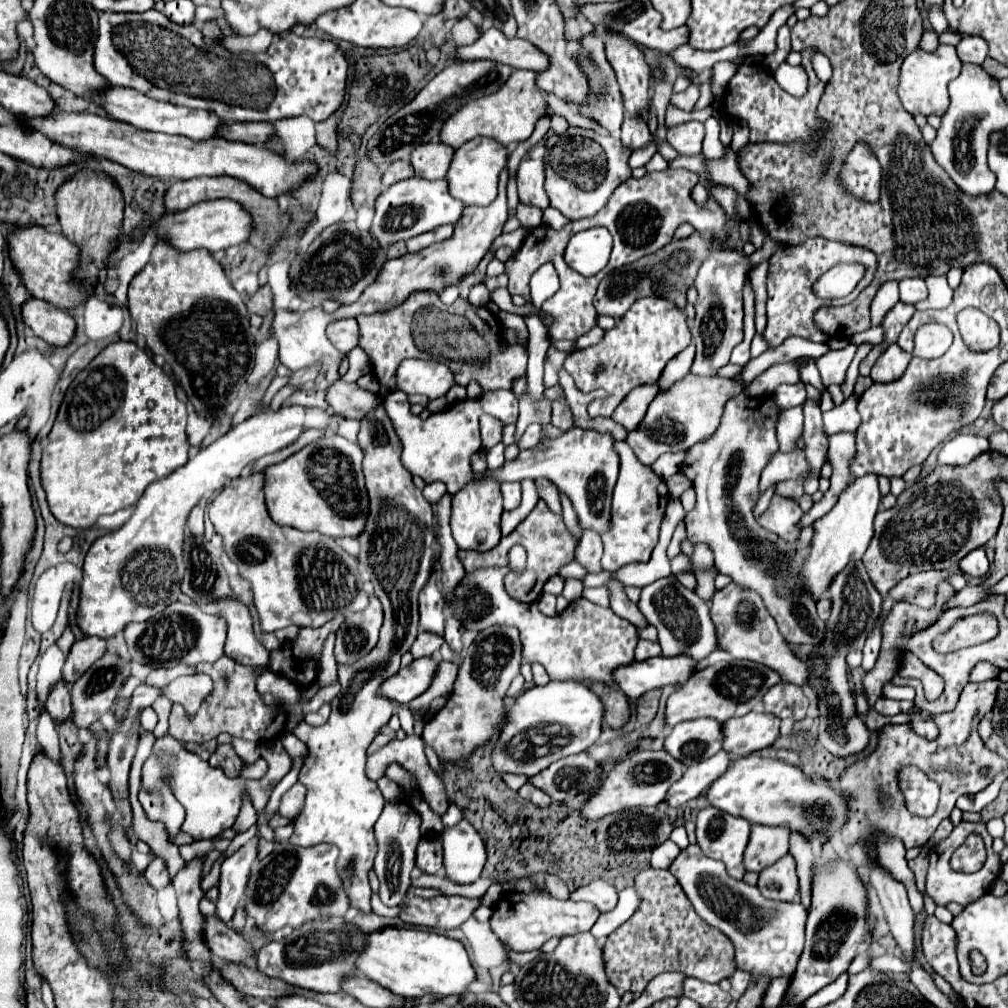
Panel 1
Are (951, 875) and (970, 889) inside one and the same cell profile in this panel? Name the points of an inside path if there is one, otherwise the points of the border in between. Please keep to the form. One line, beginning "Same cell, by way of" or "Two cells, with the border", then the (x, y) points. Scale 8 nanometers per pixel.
Same cell, by way of (962, 879)

